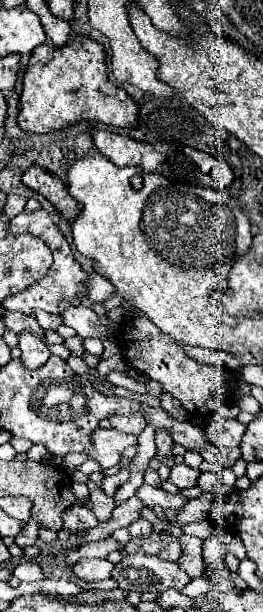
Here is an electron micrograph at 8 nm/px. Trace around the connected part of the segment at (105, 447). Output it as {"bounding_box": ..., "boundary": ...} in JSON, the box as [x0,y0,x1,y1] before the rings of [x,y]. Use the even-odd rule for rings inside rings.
{"bounding_box":[85,428,137,468],"boundary":[[[97,428],[89,438],[91,438],[91,444],[93,444],[93,446],[89,446],[85,452],[87,452],[89,458],[97,460],[103,468],[111,468],[111,466],[119,464],[121,452],[123,452],[127,446],[137,444],[137,438],[135,438],[135,436],[117,432],[117,430],[113,430],[113,428],[109,428],[109,430]]]}

